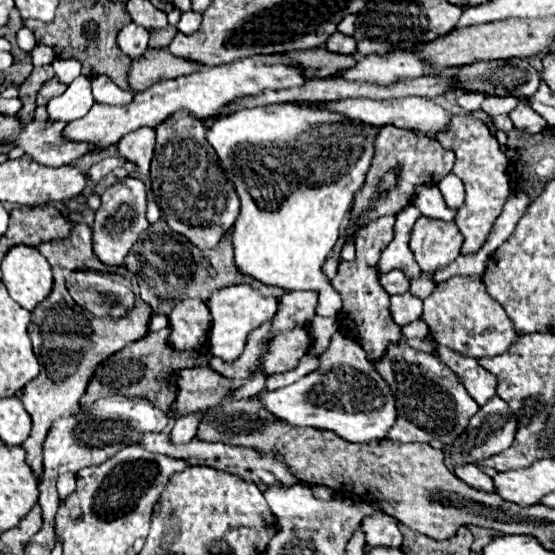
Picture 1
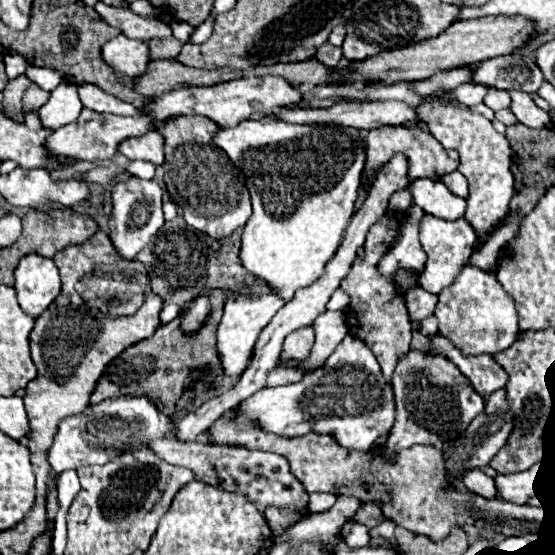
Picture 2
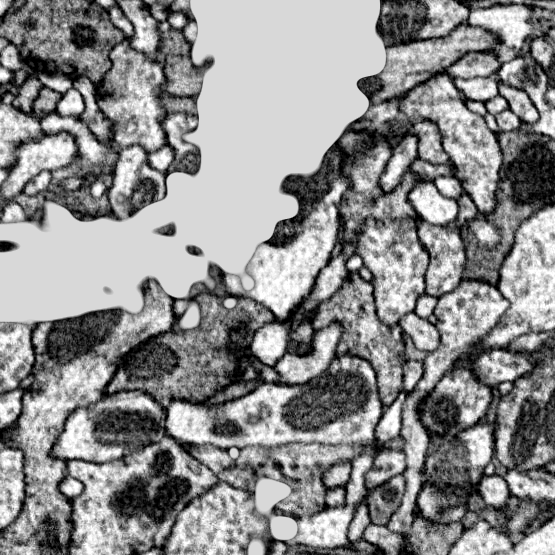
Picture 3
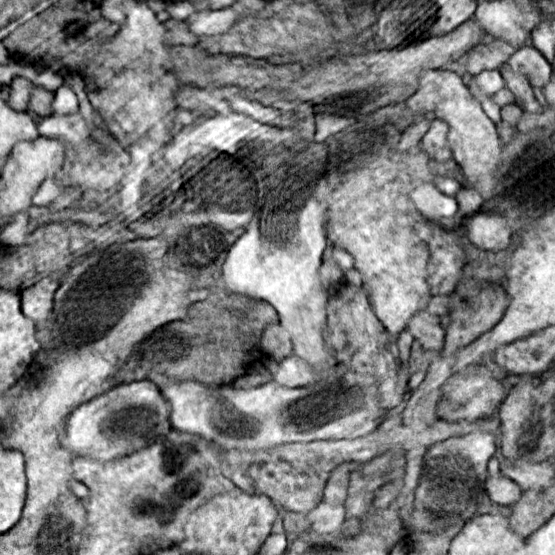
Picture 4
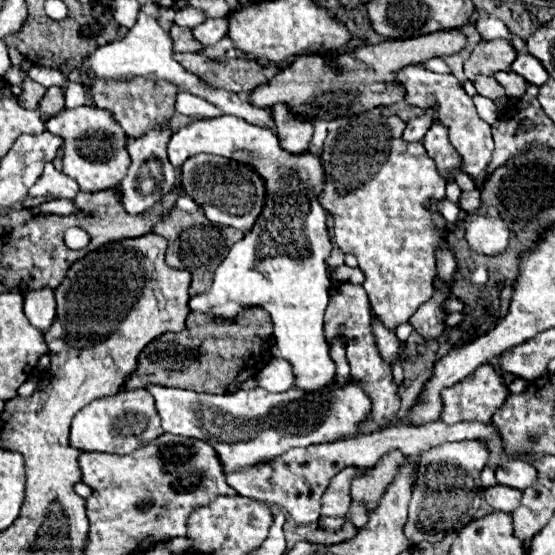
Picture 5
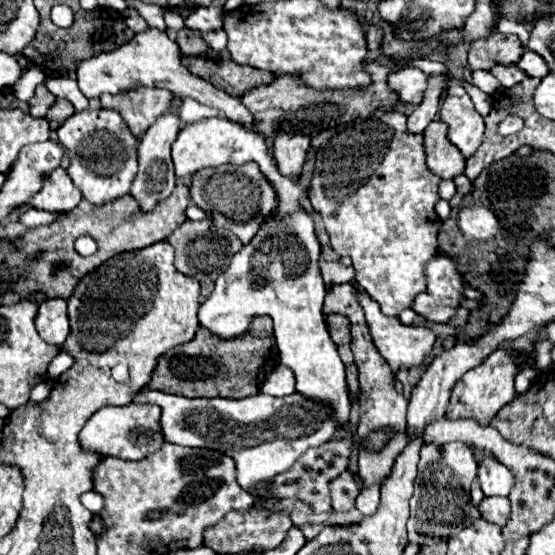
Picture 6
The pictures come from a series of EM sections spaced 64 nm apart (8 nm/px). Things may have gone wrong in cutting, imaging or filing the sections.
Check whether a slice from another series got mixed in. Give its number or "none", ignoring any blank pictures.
none

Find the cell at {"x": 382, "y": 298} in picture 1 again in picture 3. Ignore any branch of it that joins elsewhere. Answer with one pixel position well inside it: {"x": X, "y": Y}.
{"x": 365, "y": 334}

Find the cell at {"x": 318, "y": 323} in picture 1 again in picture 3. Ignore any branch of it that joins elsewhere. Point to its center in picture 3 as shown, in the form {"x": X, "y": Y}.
{"x": 294, "y": 369}

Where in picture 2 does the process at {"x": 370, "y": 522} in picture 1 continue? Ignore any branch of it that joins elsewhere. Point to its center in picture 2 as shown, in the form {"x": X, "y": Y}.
{"x": 384, "y": 535}

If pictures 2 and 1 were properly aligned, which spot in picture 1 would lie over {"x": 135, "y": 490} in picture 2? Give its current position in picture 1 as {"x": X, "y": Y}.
{"x": 136, "y": 484}

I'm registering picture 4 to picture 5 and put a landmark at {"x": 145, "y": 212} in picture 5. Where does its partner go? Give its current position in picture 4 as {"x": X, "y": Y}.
{"x": 153, "y": 215}

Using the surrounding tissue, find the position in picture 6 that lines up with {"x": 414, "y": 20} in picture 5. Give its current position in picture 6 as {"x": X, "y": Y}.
{"x": 417, "y": 26}

